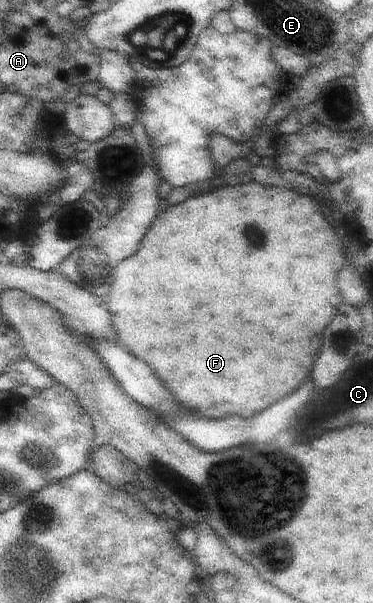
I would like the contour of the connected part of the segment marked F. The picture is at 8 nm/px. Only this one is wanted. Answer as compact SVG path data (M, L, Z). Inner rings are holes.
M254 181L249 184L221 186L196 197L189 196L176 205L169 204L144 236L140 249L113 269L113 284L107 304L122 345L134 357L146 361L177 402L190 409L193 415L212 419L234 415L251 418L293 394L310 377L314 361L321 350L320 341L324 328L332 321L343 302L338 276L348 262L348 245L344 243L342 247L338 235L318 207L310 196L298 195L294 190L282 186L265 186Z

